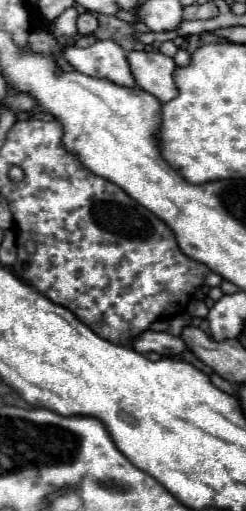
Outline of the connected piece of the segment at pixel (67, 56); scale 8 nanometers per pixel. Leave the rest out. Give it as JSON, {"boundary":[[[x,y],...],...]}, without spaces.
{"boundary":[[[95,41],[89,47],[67,45],[63,59],[83,75],[107,79],[123,87],[137,87],[135,77],[129,69],[127,51],[115,41]]]}

